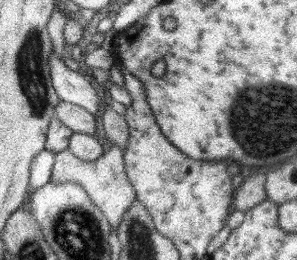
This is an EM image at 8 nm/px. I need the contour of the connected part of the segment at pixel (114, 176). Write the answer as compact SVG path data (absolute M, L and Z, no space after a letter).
M112 146L106 154L100 155L95 162L83 162L68 148L55 153L55 164L51 173L52 182L76 182L84 188L92 203L102 212L108 220L111 229L121 226L124 214L137 201L134 188L130 185L125 172L123 159L124 150Z

